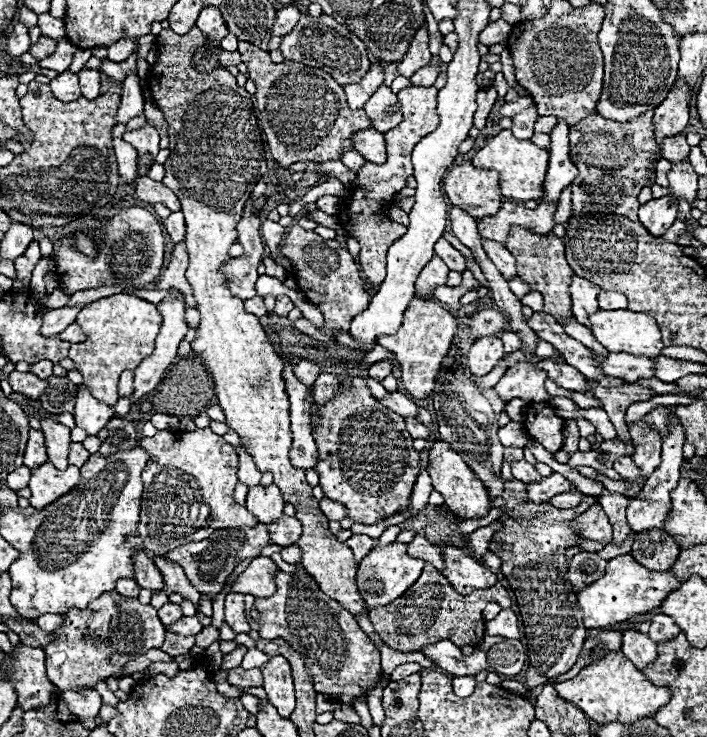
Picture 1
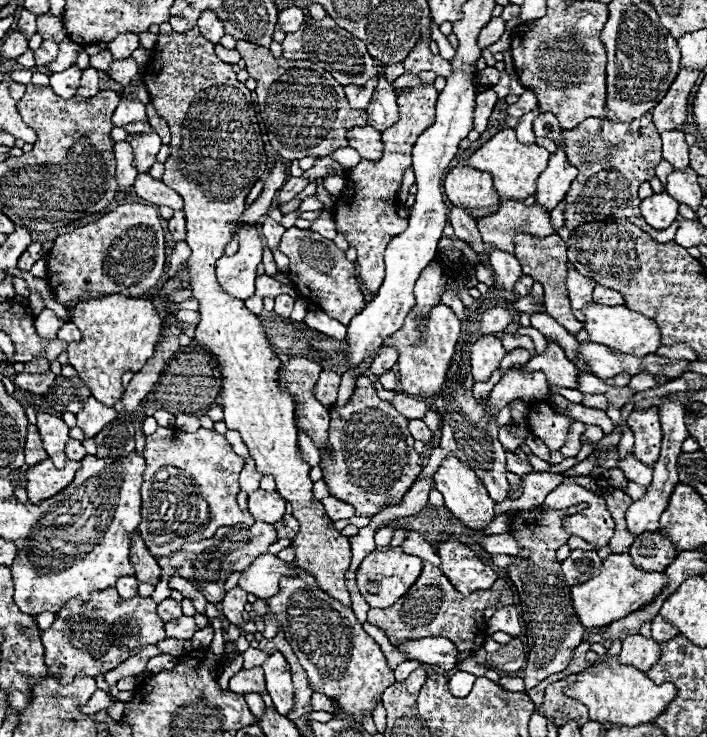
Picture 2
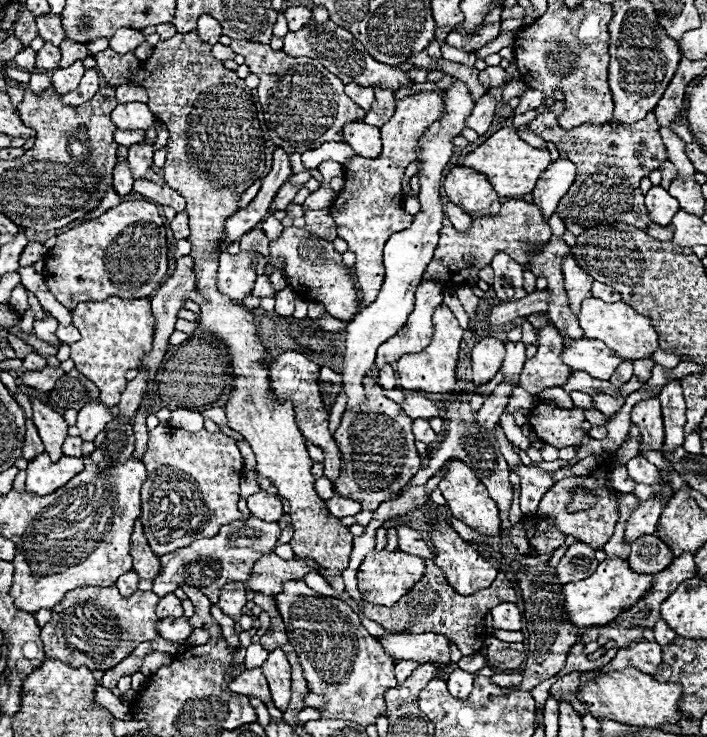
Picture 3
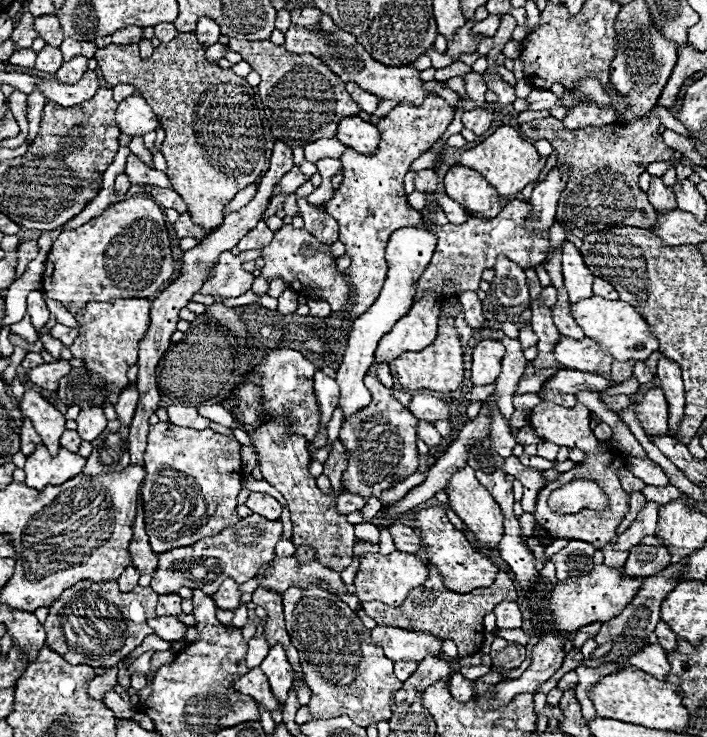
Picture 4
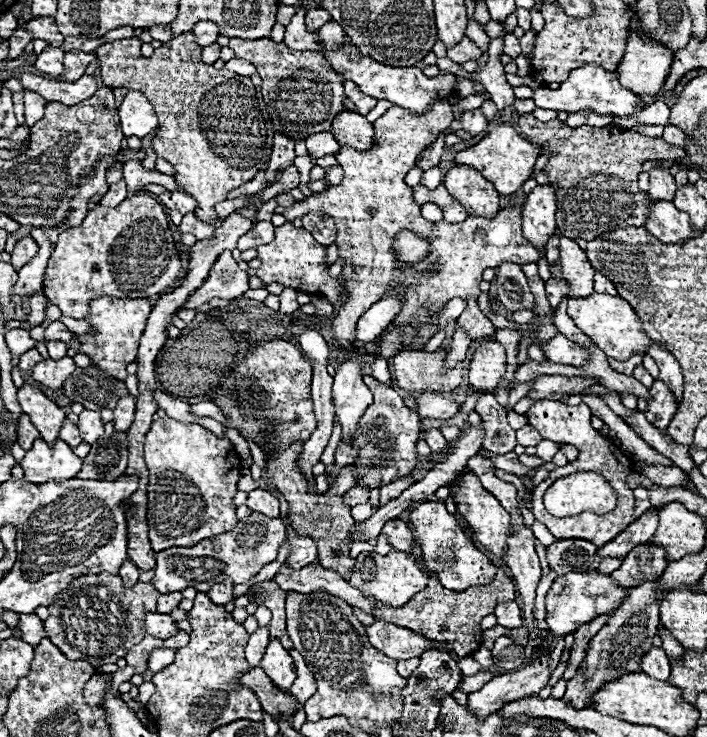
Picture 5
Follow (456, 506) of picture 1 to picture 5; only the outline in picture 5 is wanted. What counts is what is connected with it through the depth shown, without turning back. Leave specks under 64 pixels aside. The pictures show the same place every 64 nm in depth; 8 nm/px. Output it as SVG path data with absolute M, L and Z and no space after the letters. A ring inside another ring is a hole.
M472 470L466 472L466 476L462 480L456 480L456 484L452 486L452 496L454 496L454 502L458 506L458 514L464 516L464 520L470 524L470 528L474 530L474 536L476 540L486 546L494 556L498 558L504 558L506 554L506 538L510 536L510 514L498 504L498 500L494 500L494 496L482 488L480 480L472 474Z

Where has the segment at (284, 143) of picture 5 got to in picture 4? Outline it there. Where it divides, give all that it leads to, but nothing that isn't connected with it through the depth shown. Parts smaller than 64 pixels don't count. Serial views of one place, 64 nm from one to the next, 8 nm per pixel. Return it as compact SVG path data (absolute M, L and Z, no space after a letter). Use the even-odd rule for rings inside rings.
M276 140L274 142L274 150L272 150L272 160L270 160L270 168L268 172L262 176L262 182L256 190L256 196L252 198L252 202L232 214L226 214L224 216L224 222L220 228L216 228L214 232L210 232L206 238L202 238L194 248L190 248L188 252L184 252L182 256L182 268L180 268L180 276L166 288L162 290L154 300L152 300L152 310L150 310L150 326L148 326L148 332L146 332L146 338L140 340L140 356L138 356L138 378L136 378L136 384L138 384L138 406L136 406L136 414L134 414L134 420L130 424L130 434L128 434L128 440L130 440L130 464L142 464L142 454L146 450L146 438L148 438L148 428L150 428L150 422L148 418L158 410L158 402L160 402L160 394L158 394L158 388L156 388L156 366L158 366L158 360L164 356L164 352L168 350L170 346L170 336L172 332L176 330L176 322L178 322L178 312L192 300L192 296L202 288L202 284L208 280L208 272L210 268L214 268L218 256L226 250L232 250L240 238L244 234L248 234L252 228L256 228L256 224L262 220L262 214L270 202L270 196L272 196L272 190L274 186L280 182L280 178L294 166L292 162L292 150L290 146L286 146L282 140Z

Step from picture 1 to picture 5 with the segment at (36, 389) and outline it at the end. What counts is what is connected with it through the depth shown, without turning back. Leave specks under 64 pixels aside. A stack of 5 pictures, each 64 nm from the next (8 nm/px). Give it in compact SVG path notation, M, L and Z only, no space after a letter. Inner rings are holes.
M64 356L60 360L46 358L32 368L32 378L52 390L58 390L62 388L62 382L66 380L66 376L70 376L74 370L76 370L76 364L74 364L74 358L70 356Z

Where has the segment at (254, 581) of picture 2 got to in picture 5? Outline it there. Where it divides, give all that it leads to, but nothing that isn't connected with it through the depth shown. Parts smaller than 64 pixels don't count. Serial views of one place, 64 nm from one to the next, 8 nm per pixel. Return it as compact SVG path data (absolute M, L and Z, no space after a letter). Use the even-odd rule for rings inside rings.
M284 564L280 568L280 572L274 576L274 580L286 592L294 590L294 592L300 592L300 594L308 594L308 592L314 592L314 590L322 590L322 592L328 592L330 596L338 596L340 600L348 602L352 608L360 608L368 614L374 614L374 610L376 610L374 604L378 600L374 596L364 596L358 588L350 586L336 572L326 570L322 566L310 564L308 568L302 568L300 572L294 572L294 570L288 568L288 564Z

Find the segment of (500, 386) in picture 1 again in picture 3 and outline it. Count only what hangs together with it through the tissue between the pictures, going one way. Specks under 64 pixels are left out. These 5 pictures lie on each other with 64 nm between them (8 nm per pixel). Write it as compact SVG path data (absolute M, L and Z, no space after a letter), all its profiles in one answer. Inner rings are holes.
M502 382L502 384L496 386L496 390L486 398L486 402L482 404L482 408L476 412L476 424L478 424L478 428L490 430L490 428L494 428L498 424L502 408L506 406L506 400L512 394L512 388L514 386L508 384L508 382Z

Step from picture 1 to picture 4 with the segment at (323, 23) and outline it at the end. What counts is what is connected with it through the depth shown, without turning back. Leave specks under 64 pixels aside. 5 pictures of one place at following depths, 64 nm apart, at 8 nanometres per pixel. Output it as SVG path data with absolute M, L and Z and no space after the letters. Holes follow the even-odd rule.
M292 24L286 30L286 42L284 48L296 54L314 54L320 60L324 60L324 64L328 64L328 68L338 74L344 82L356 82L362 90L384 98L384 100L394 100L394 102L410 102L414 106L422 104L422 100L426 96L430 96L432 92L424 90L424 82L420 80L420 70L412 68L412 66L386 66L376 62L358 42L354 36L350 36L344 30L334 30L332 34L326 34L320 28L304 28L304 26L296 26Z

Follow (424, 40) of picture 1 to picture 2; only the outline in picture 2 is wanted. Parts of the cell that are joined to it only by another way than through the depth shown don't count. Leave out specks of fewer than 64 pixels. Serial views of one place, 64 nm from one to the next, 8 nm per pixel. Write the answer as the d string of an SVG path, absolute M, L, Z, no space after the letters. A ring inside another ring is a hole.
M420 42L410 54L408 58L402 62L406 72L410 74L420 74L420 72L426 72L426 70L432 70L434 74L438 76L448 76L448 72L452 72L452 66L448 60L440 58L440 56L434 56L430 50L428 50L428 42Z

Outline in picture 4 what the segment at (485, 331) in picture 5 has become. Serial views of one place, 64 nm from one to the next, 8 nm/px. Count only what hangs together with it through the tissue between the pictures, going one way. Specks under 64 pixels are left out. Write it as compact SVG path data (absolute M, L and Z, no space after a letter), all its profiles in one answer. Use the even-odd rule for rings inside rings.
M464 292L460 294L460 304L464 308L464 320L472 328L474 334L484 330L484 314L482 314L482 304L476 296L476 292Z

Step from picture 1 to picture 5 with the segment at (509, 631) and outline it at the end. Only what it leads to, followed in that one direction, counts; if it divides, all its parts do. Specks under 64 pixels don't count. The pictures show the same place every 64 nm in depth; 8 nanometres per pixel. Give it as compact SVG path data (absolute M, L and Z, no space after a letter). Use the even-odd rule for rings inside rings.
M510 600L510 602L500 602L494 610L496 618L498 618L498 624L502 626L508 626L508 628L518 628L522 626L522 616L520 616L520 608L516 604L516 600Z

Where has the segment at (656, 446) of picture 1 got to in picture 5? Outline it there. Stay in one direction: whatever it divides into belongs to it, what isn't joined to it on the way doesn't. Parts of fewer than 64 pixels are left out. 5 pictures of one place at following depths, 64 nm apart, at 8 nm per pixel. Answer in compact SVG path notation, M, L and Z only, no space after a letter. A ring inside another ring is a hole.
M656 380L654 386L650 388L650 398L652 398L652 402L648 402L648 410L644 412L646 418L656 428L666 428L678 408L678 400L676 400L674 392L666 386L666 382Z

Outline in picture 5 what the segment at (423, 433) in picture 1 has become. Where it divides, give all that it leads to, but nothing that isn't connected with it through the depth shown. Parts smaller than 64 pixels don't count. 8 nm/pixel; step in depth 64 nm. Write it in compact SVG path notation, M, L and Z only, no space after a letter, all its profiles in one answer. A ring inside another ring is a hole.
M426 430L424 432L424 440L428 442L428 446L432 448L434 454L440 454L440 452L446 452L448 450L448 440L442 436L440 430Z

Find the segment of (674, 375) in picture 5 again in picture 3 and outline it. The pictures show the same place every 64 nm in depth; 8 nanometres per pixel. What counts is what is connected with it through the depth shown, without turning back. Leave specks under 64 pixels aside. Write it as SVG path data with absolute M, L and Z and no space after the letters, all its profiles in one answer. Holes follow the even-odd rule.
M672 378L664 384L660 392L660 402L662 402L664 432L666 432L664 442L666 442L666 448L674 450L684 442L682 428L686 424L686 404L684 404L684 394L678 378Z

